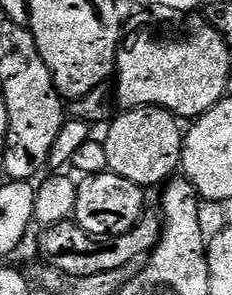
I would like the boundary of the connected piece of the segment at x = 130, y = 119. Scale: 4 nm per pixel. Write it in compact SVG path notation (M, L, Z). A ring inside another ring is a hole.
M132 107L115 114L105 128L108 170L143 189L154 187L157 183L165 184L179 170L182 162L184 131L178 126L179 120L162 107Z

